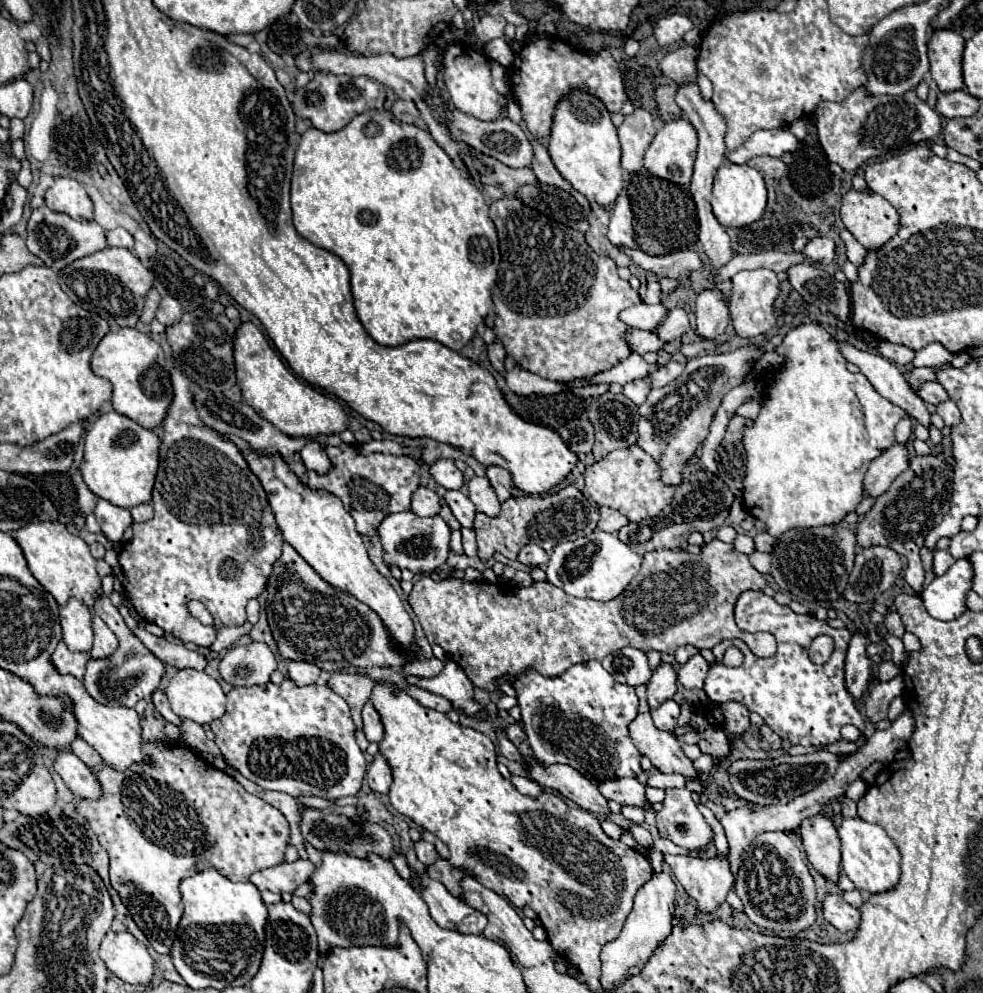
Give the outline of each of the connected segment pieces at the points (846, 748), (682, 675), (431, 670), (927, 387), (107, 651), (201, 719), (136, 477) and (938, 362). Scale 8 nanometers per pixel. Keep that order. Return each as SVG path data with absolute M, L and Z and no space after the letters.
M843 740L843 741L834 743L833 745L827 745L825 750L834 754L840 754L840 753L849 754L849 753L854 753L855 751L858 751L859 748L854 742L848 742L846 740Z
M697 653L685 665L679 667L677 679L687 689L701 689L705 677L707 677L707 671L709 671L709 663L703 659L703 655Z
M433 657L433 659L425 659L425 661L415 661L415 663L411 663L411 665L405 665L405 667L397 669L397 671L399 671L403 677L407 677L407 675L433 677L433 675L441 673L441 669L443 669L443 663Z
M927 381L927 383L923 383L919 389L915 389L915 393L917 393L925 403L933 403L933 405L939 405L941 401L947 399L947 391L945 391L937 381Z
M93 617L93 631L95 631L95 641L93 641L93 649L91 649L93 659L111 657L119 647L115 633L99 617Z
M181 669L169 679L165 695L169 697L175 715L199 725L219 719L225 711L225 693L205 671Z
M121 413L101 415L85 435L85 459L81 463L81 475L87 487L101 499L117 507L137 507L151 503L151 491L159 467L159 437L131 421Z
M929 343L927 347L923 347L921 351L915 353L913 365L915 367L941 367L945 363L951 363L953 353L947 351L947 347L943 347L941 343Z

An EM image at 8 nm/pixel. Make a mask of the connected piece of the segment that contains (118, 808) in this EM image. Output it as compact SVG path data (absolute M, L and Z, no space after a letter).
M145 741L143 743L143 751L147 751L147 763L133 763L125 771L115 771L113 767L101 769L101 773L97 775L97 779L99 779L99 785L103 789L103 795L99 799L79 799L79 803L75 805L75 809L79 811L79 815L83 815L91 823L91 829L95 831L101 847L105 847L105 851L109 853L109 879L111 879L111 885L119 893L123 905L129 909L133 921L143 931L143 935L149 939L149 943L153 945L153 949L157 953L165 953L167 955L171 951L171 945L173 945L173 939L175 939L177 923L179 923L179 919L183 915L183 905L181 905L181 895L179 895L179 883L181 883L181 879L185 879L189 875L195 875L195 873L203 871L203 869L207 869L211 865L221 875L225 875L229 881L247 881L251 873L283 863L283 853L285 853L285 847L289 843L289 823L287 823L287 819L283 817L281 811L277 811L273 805L265 803L263 799L247 793L233 777L229 777L227 773L215 769L199 753L191 751L185 745L181 747L177 743L165 745L161 741Z

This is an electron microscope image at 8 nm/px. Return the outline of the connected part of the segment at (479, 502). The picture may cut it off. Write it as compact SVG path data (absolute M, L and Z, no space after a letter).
M473 477L469 483L469 499L473 501L473 505L477 507L477 511L489 515L489 517L495 517L499 515L499 501L495 497L495 491L489 483L487 477Z

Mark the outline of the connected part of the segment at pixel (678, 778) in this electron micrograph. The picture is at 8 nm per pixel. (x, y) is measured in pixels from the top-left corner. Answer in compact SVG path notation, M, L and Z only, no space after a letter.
M653 773L647 779L649 787L659 787L659 789L667 789L667 787L685 787L687 779L683 775L663 775L663 773Z

